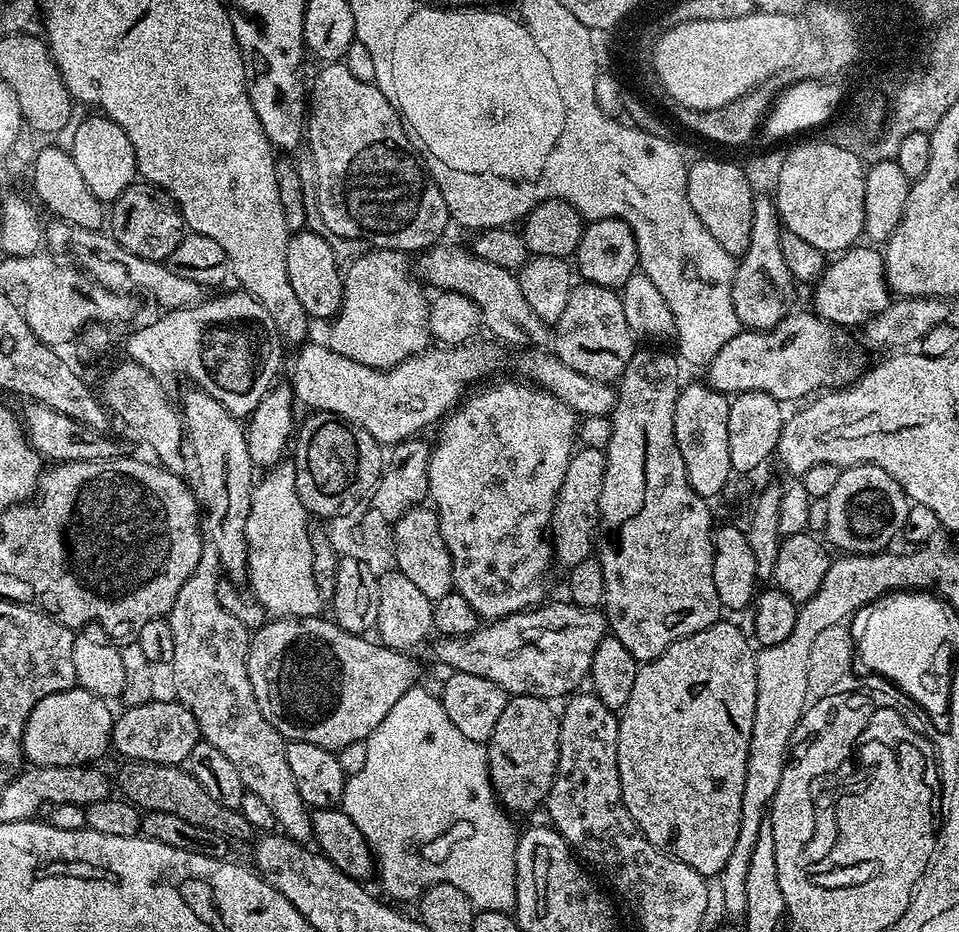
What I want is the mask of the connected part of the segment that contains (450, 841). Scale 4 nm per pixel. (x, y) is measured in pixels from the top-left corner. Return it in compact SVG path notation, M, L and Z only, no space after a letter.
M417 686L406 690L394 706L390 706L390 714L378 722L378 726L368 736L366 741L366 766L358 770L358 774L347 777L344 781L344 799L342 811L348 815L350 822L362 830L366 842L372 848L374 857L374 868L380 872L380 884L384 887L383 895L396 900L419 901L424 894L424 889L429 884L449 884L458 886L462 894L472 903L473 909L481 912L506 912L511 913L516 906L516 841L518 839L518 828L512 825L513 817L502 807L496 799L496 793L492 791L492 780L488 777L488 753L484 744L474 742L446 718L446 710L442 706L439 695L435 691L427 692L423 686Z

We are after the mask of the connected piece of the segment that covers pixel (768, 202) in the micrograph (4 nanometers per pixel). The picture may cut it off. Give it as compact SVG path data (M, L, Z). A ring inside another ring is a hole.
M757 195L752 211L750 226L750 246L746 246L744 255L739 257L736 273L732 279L732 301L734 314L738 314L741 325L745 329L764 332L768 328L778 326L778 322L790 311L788 303L798 288L793 280L786 262L782 258L782 242L780 233L782 225L780 215L776 212L776 201L771 195Z

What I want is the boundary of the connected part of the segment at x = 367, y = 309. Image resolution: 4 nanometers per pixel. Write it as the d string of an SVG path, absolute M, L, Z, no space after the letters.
M371 249L351 261L343 275L342 305L331 323L330 345L336 353L371 368L392 368L430 344L429 299L412 276L409 257L392 249Z

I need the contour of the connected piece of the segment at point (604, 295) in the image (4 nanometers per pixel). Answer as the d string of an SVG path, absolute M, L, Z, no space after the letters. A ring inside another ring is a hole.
M580 282L573 287L570 298L566 298L566 310L562 310L562 318L558 318L554 325L554 355L570 370L578 370L578 374L586 374L591 380L619 381L626 370L630 358L638 350L638 340L626 322L621 293L619 291L603 288L600 284Z

